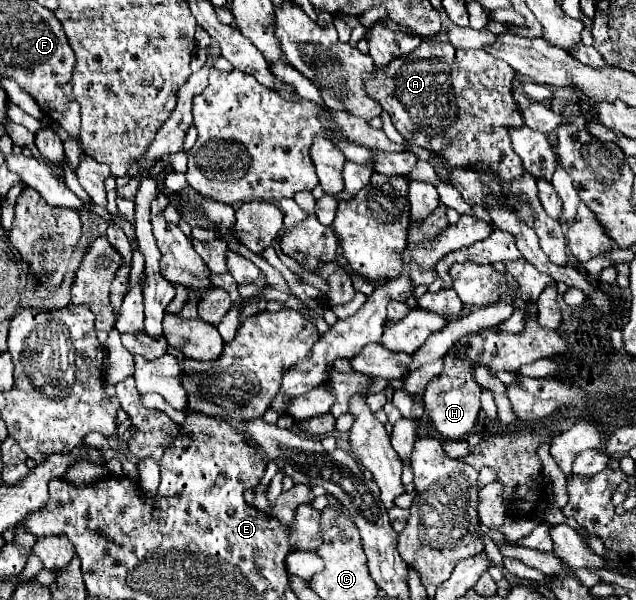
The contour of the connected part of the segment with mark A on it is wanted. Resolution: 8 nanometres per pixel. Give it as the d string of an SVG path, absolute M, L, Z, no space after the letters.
M425 37L413 55L395 59L387 71L365 79L365 91L391 115L395 129L413 145L439 151L451 165L479 163L501 179L519 179L525 171L511 149L509 127L521 127L521 111L511 97L515 71L487 51L455 49L445 37Z

